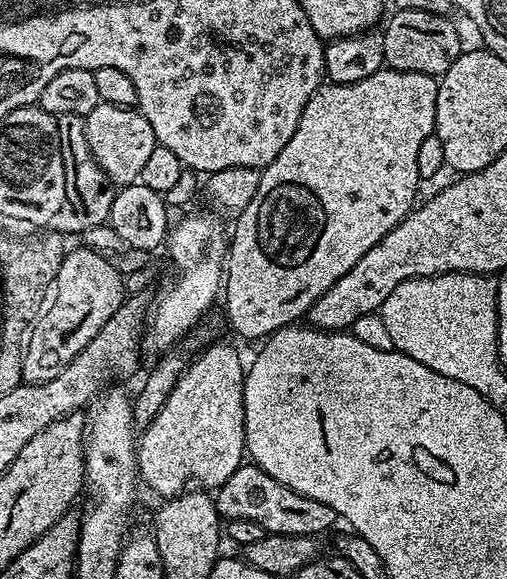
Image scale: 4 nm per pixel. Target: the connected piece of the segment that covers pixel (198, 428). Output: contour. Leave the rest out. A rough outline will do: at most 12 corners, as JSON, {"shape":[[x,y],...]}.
{"shape":[[245,363],[186,364],[137,439],[162,497],[218,489],[245,462]]}

